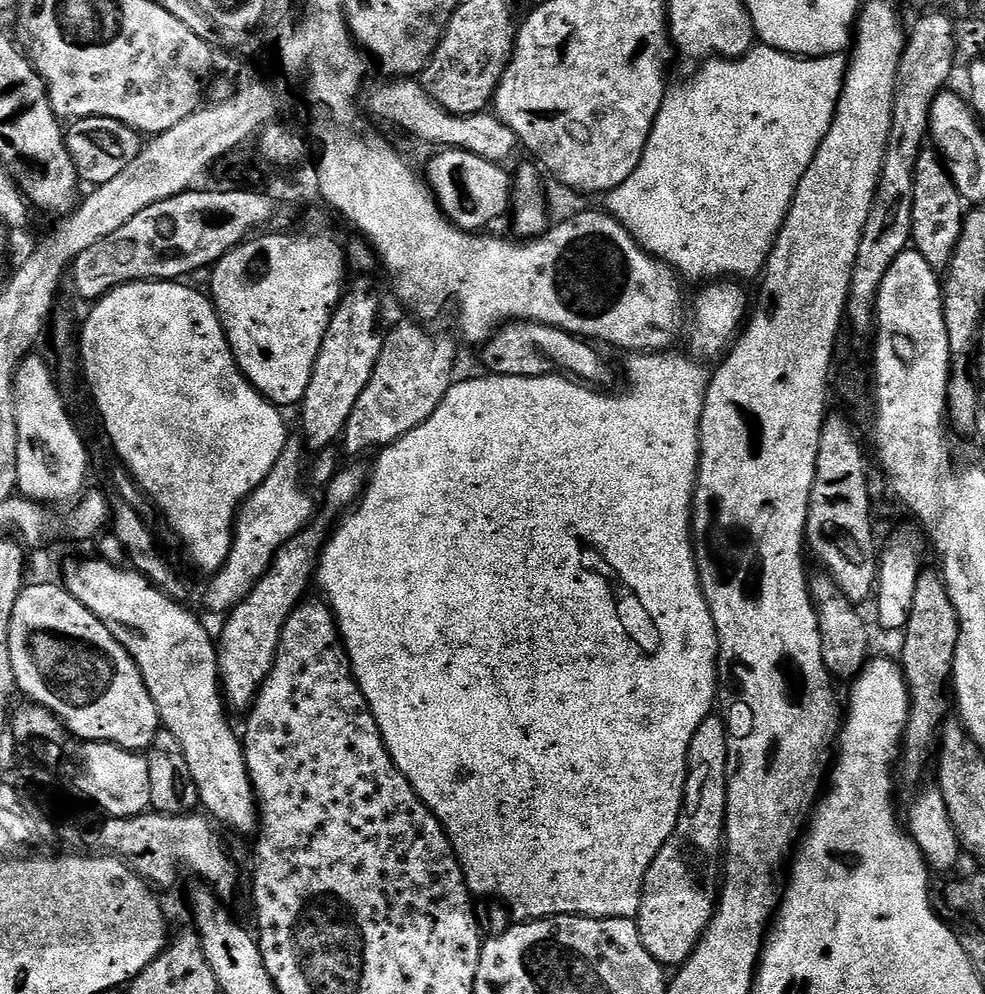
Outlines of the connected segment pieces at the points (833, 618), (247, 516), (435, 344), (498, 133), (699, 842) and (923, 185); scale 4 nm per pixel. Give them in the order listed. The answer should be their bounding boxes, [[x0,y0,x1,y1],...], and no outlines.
[[808,572,870,679],[204,451,313,613],[342,319,455,456],[367,78,518,165],[634,714,728,966],[912,150,966,270]]

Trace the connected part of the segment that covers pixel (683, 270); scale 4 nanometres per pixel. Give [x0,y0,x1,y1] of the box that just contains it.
[607,46,848,282]

